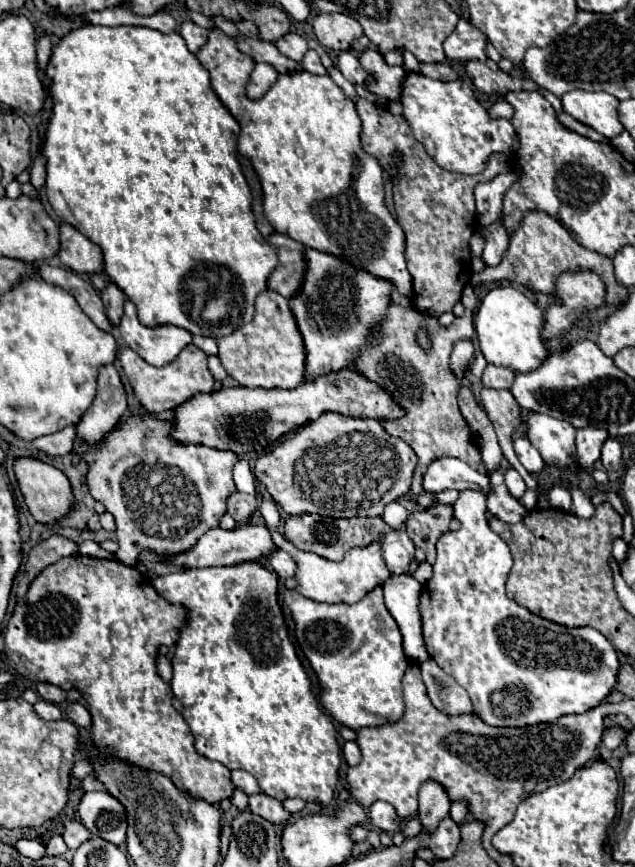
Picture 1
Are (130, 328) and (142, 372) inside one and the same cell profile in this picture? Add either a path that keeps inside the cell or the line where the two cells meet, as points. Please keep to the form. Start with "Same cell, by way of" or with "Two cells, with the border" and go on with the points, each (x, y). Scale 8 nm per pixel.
Two cells, with the border (124, 345), (138, 353), (146, 363), (154, 365), (154, 367), (165, 367), (176, 359), (186, 345), (192, 343)

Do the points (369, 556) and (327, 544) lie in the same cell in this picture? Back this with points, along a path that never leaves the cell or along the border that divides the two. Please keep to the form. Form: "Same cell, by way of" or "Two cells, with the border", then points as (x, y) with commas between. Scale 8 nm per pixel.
Two cells, with the border (290, 543), (296, 549), (300, 549), (300, 551), (307, 551), (324, 557), (324, 559), (338, 562), (353, 548), (367, 547), (372, 543), (379, 542)

